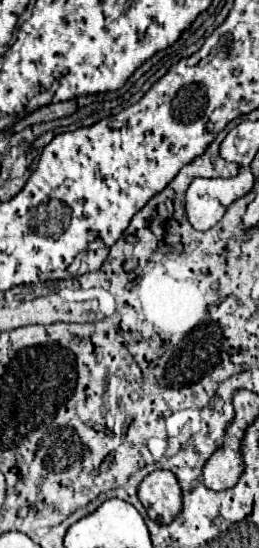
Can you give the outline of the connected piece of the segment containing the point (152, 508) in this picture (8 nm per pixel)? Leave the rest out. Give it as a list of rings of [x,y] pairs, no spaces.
[[[168,470],[150,472],[138,486],[138,498],[148,516],[158,524],[168,524],[182,510],[182,490]]]

